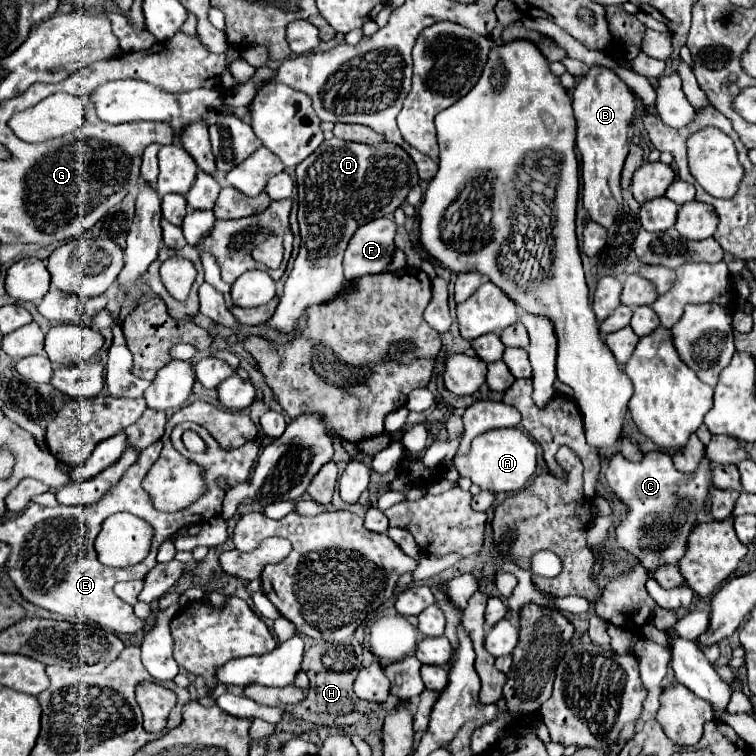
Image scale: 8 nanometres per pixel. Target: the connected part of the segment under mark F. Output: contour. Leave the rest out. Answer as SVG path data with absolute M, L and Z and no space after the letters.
M390 218L372 220L360 226L360 230L356 230L350 238L344 252L346 280L354 280L364 274L384 272L390 266L392 254L396 250L394 236L396 224Z

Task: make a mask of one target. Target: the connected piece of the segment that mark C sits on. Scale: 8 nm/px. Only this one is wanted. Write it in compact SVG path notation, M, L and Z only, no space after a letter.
M616 450L606 470L606 478L618 498L630 508L616 528L618 544L626 552L632 552L650 572L662 564L676 564L684 556L686 538L696 524L696 512L704 506L708 494L708 458L694 474L686 476L674 468L672 458L664 452L650 452L644 454L642 462L632 462Z

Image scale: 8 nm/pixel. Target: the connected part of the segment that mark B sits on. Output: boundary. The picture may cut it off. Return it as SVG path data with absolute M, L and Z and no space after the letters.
M592 66L572 92L572 106L578 120L578 150L582 154L582 202L590 218L604 228L616 220L618 202L614 200L608 178L621 178L622 166L628 154L628 128L636 112L638 98L622 78L604 66Z

